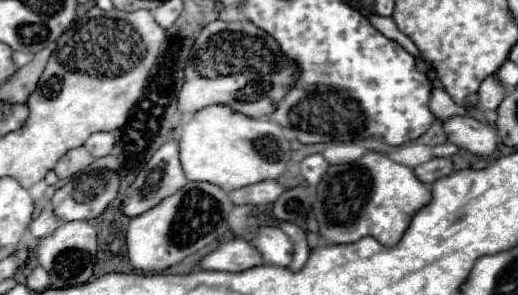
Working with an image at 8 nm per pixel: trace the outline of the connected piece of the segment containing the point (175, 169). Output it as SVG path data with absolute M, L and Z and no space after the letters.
M174 140L166 142L162 148L156 150L156 154L146 162L146 166L138 172L136 180L128 186L128 190L124 192L124 200L122 200L122 206L120 206L120 214L122 216L128 216L128 218L134 218L134 216L140 216L144 214L146 210L154 208L156 204L160 204L164 198L176 194L184 184L186 184L186 176L180 168L180 160L178 160L178 144Z

